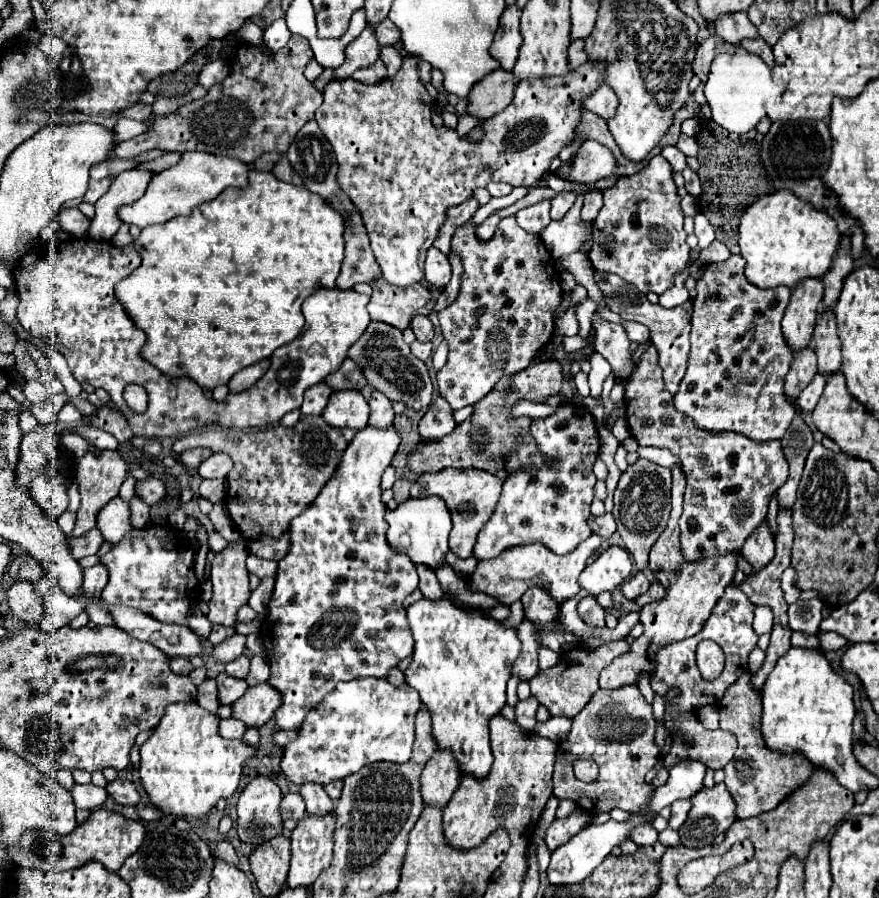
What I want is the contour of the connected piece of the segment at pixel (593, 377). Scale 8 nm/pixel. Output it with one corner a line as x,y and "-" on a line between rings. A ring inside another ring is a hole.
593,353
591,355
591,375
589,375
589,389
591,389
593,399
599,399
603,381
607,379
609,373
611,373
611,367
609,367
607,359
601,357
599,353

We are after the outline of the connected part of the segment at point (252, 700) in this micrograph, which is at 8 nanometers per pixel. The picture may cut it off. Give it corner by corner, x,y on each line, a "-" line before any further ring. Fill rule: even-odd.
267,683
249,687
247,693
231,705
231,717
243,721
247,729
263,727
281,705
281,697

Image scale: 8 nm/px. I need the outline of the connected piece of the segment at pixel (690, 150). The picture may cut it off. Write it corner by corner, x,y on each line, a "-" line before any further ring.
681,133
679,143
677,143
677,149
681,153
685,153
687,157
695,157
697,155
697,141
695,141
695,137
687,137
687,135

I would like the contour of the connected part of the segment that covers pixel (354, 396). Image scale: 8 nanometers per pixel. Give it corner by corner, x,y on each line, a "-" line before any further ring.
335,391
321,415
331,427
367,427
369,405
359,391

